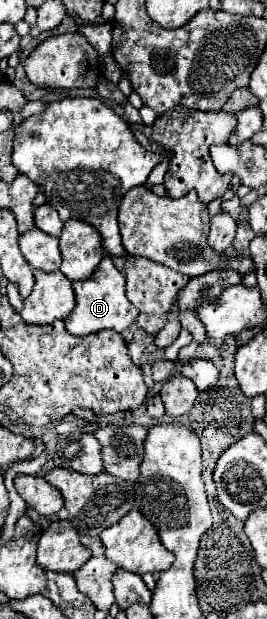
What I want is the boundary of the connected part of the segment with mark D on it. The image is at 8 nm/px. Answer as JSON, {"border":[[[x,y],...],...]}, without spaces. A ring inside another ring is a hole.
{"border":[[[104,257],[100,261],[100,265],[92,273],[92,277],[88,277],[84,281],[74,281],[72,287],[76,291],[76,307],[64,319],[66,331],[80,337],[80,335],[96,333],[100,329],[114,329],[118,333],[128,329],[136,321],[136,317],[138,317],[138,309],[126,299],[124,283],[126,283],[124,275],[114,267],[110,257]]]}

